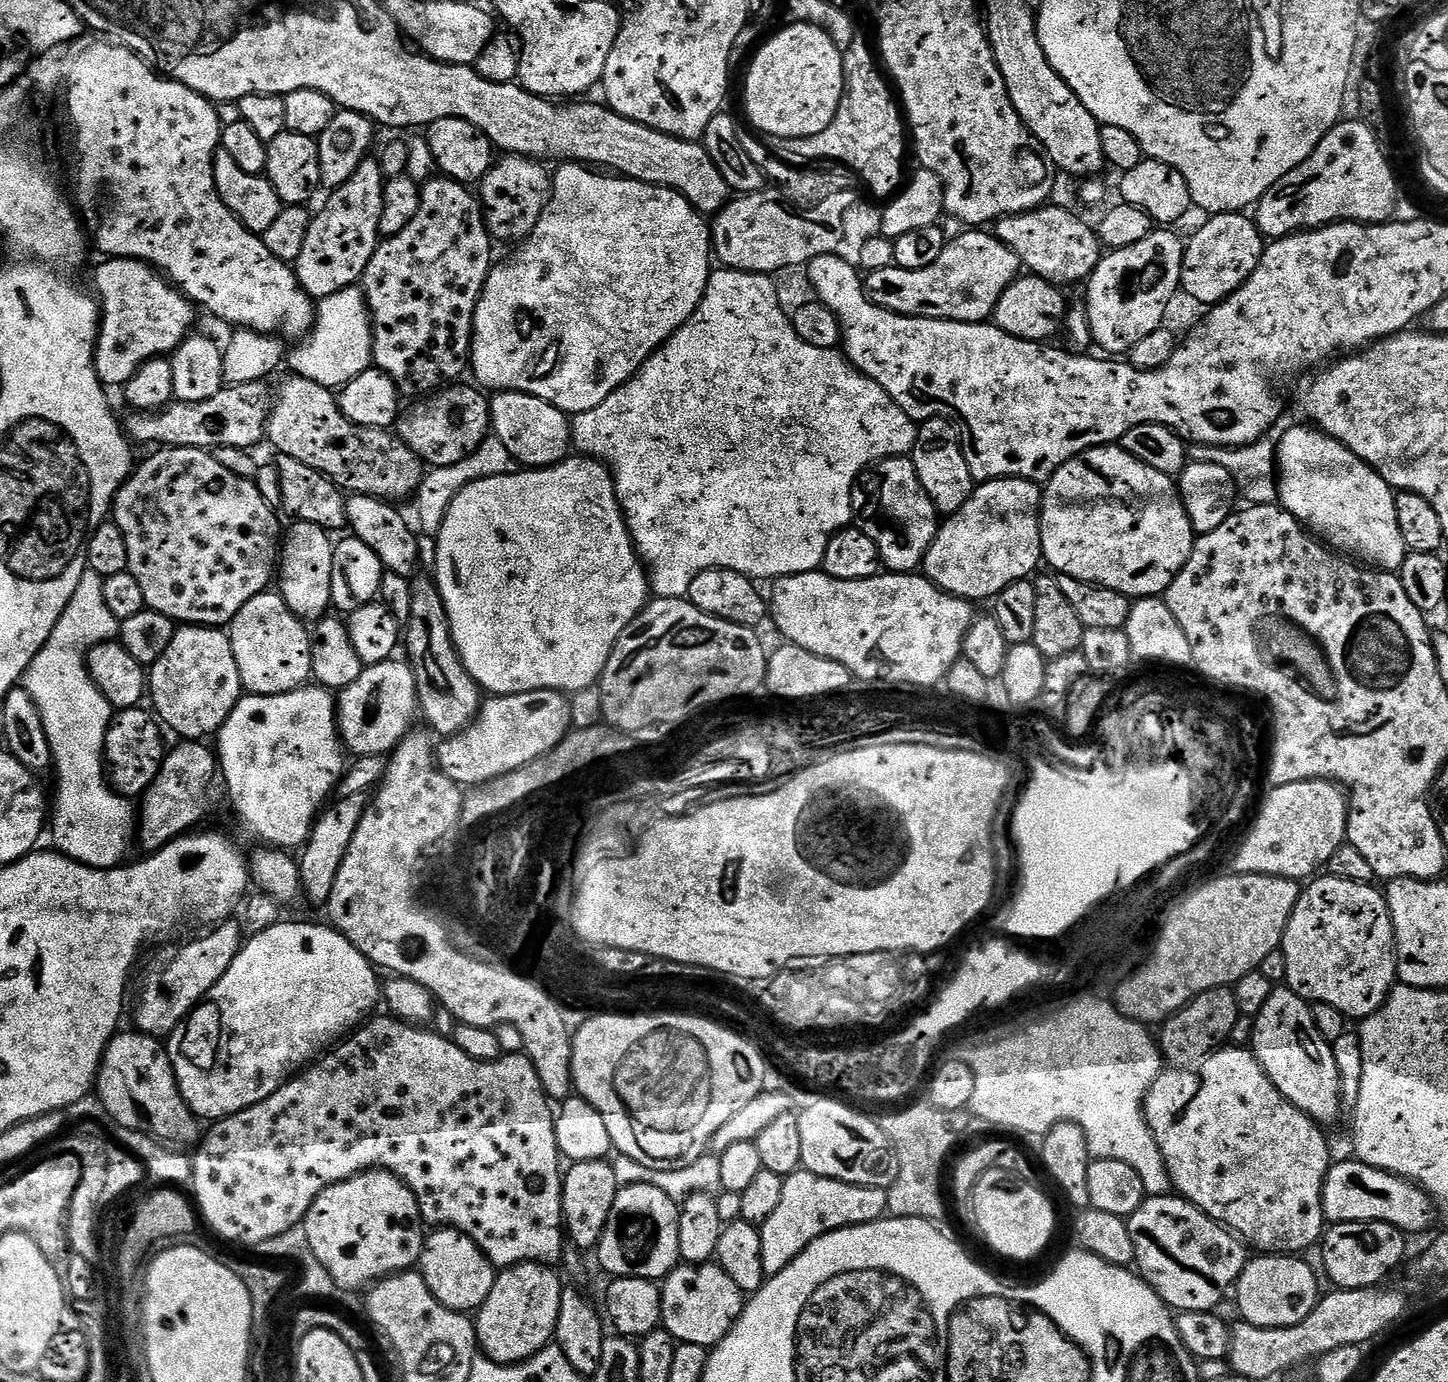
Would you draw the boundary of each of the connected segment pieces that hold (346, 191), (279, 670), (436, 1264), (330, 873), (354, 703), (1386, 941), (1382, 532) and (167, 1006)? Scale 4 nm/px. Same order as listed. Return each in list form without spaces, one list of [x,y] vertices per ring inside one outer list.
[[[369,158],[362,161],[349,180],[329,195],[332,197],[325,202],[324,209],[312,216],[312,225],[306,234],[306,242],[302,245],[302,254],[298,254],[294,262],[294,271],[302,290],[307,296],[311,296],[313,301],[319,302],[330,294],[338,294],[343,288],[353,287],[363,277],[376,245],[382,239],[380,218],[385,179],[380,169],[379,159]]]
[[[276,590],[260,592],[232,619],[230,635],[232,637],[232,649],[234,650],[234,662],[238,662],[238,674],[244,687],[244,692],[253,696],[273,696],[274,694],[286,694],[295,688],[305,687],[312,680],[312,638],[305,621],[291,612],[290,607],[283,601]]]
[[[445,1227],[435,1229],[425,1239],[418,1271],[442,1306],[465,1314],[475,1313],[484,1305],[486,1298],[490,1298],[490,1290],[494,1290],[498,1275],[497,1269],[493,1268],[469,1236],[457,1228]]]
[[[369,793],[343,796],[329,803],[319,813],[318,819],[312,825],[312,833],[303,849],[304,860],[299,861],[300,882],[305,897],[309,896],[320,906],[327,905],[330,890],[334,890],[334,878],[338,878],[338,866],[342,866],[342,858],[346,858],[346,850],[350,850],[350,838],[354,830],[358,830],[358,822],[362,822],[362,814],[368,809]]]
[[[393,658],[367,665],[356,681],[339,689],[336,722],[340,739],[353,757],[388,756],[395,752],[400,741],[413,731],[415,716],[418,716],[416,679],[407,659]]]
[[[1327,874],[1313,879],[1301,891],[1292,917],[1288,919],[1282,951],[1286,958],[1287,987],[1312,1004],[1334,1006],[1334,1010],[1341,1012],[1349,1021],[1359,1022],[1374,1014],[1398,983],[1396,939],[1388,902],[1385,893],[1381,889],[1379,892],[1372,884],[1346,882]]]
[[[1315,426],[1304,427],[1286,429],[1275,445],[1279,503],[1329,549],[1399,573],[1409,551],[1398,530],[1397,493],[1342,442]]]
[[[229,918],[207,932],[210,933],[182,947],[164,968],[147,976],[140,990],[140,1004],[134,1008],[133,1024],[145,1035],[157,1038],[171,1035],[173,1029],[187,1019],[188,1013],[207,996],[233,964],[244,942],[241,923]]]

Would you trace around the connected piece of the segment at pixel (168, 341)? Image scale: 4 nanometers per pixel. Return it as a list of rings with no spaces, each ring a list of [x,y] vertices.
[[[108,258],[103,262],[105,264],[96,268],[95,295],[100,309],[100,328],[94,363],[101,384],[123,386],[141,364],[167,357],[176,351],[183,340],[188,339],[193,331],[197,309],[179,288],[169,283],[151,264],[119,258]]]

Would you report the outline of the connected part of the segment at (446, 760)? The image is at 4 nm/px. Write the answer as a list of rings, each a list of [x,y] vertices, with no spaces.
[[[530,690],[509,696],[489,695],[476,719],[435,749],[437,765],[455,784],[479,786],[540,760],[554,750],[573,727],[570,700],[554,690]]]

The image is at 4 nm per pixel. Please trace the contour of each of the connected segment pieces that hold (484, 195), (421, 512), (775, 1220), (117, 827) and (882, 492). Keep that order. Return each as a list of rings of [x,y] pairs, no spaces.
[[[504,154],[480,181],[478,199],[484,209],[484,219],[493,241],[520,242],[534,230],[538,218],[544,212],[546,193],[550,188],[550,172],[540,164],[543,163],[536,158]]]
[[[488,434],[475,450],[458,462],[429,469],[414,494],[416,514],[421,528],[419,531],[428,535],[428,538],[434,538],[440,532],[450,502],[470,481],[480,480],[483,477],[508,476],[510,473],[519,471],[519,468],[520,465],[506,450],[506,446],[502,446],[501,440],[494,434]]]
[[[803,1170],[784,1177],[782,1203],[774,1214],[759,1225],[762,1238],[762,1266],[768,1278],[779,1277],[780,1271],[798,1254],[805,1252],[818,1238],[843,1228],[853,1228],[881,1219],[888,1212],[888,1189],[854,1186],[834,1178],[822,1178]]]
[[[91,570],[84,571],[78,582],[78,590],[74,590],[74,598],[70,598],[50,638],[24,671],[22,681],[22,687],[32,695],[38,710],[43,713],[42,722],[50,742],[52,764],[56,768],[56,809],[50,812],[50,836],[52,832],[55,851],[91,868],[117,867],[125,859],[123,856],[127,854],[128,847],[134,844],[138,832],[137,805],[129,797],[120,795],[106,775],[104,733],[112,722],[114,709],[92,680],[86,663],[88,652],[95,644],[101,644],[103,640],[116,640],[120,630],[120,621],[110,614],[110,610],[106,610],[103,585],[104,577]]]
[[[891,456],[878,461],[871,468],[860,473],[852,487],[852,514],[858,526],[878,546],[883,567],[892,574],[912,574],[923,565],[924,556],[932,545],[938,527],[938,513],[934,502],[926,494],[918,478],[918,470],[908,456]]]

